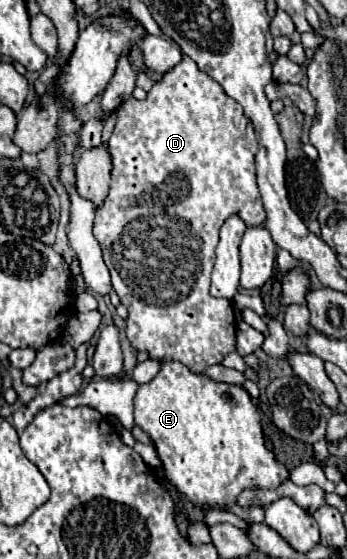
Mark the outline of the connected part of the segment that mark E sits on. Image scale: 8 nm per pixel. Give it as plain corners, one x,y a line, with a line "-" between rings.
168,360
162,364
156,378
148,384
142,384
136,392
134,418
136,424
152,438
170,484
202,510
226,510
236,504
242,490
274,490
288,480
288,468
280,464
264,444
260,414
252,404
250,394
242,386
212,382
202,374
190,372
182,362

